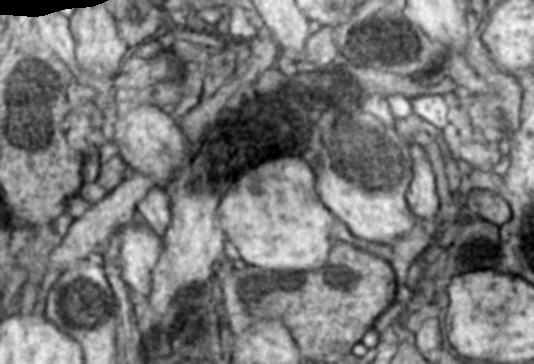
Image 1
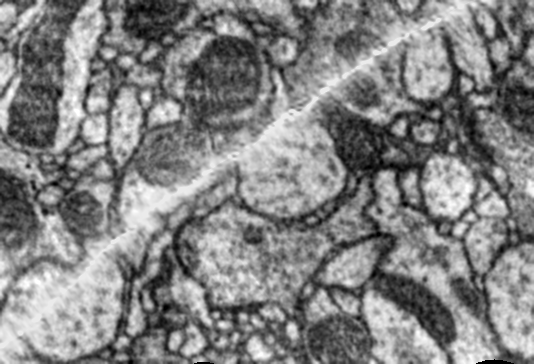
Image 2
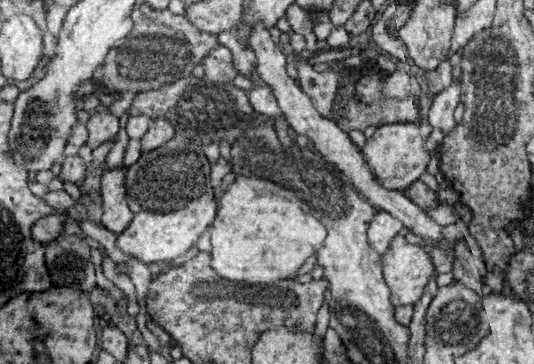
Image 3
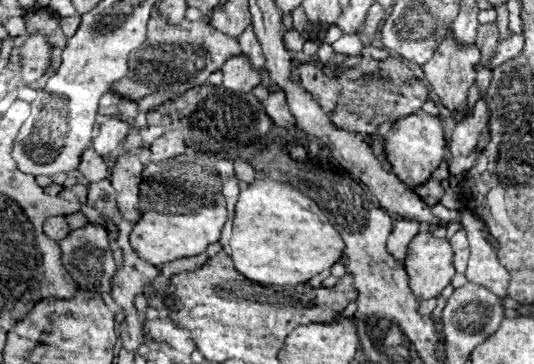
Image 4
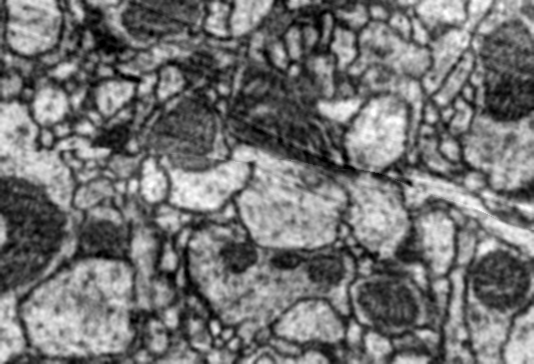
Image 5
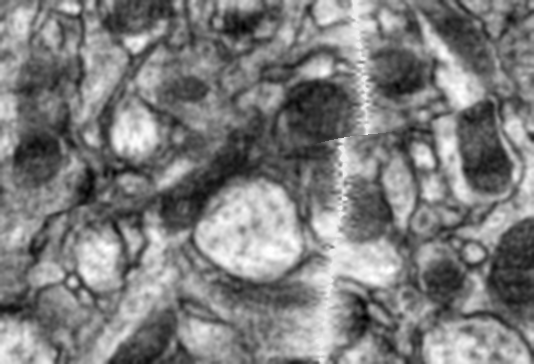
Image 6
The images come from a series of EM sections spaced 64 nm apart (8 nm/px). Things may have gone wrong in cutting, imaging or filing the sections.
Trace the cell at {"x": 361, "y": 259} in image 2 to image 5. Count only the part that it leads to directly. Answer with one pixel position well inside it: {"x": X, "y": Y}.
{"x": 308, "y": 319}

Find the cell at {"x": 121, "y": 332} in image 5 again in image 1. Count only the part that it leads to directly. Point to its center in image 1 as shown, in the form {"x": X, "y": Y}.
{"x": 491, "y": 316}

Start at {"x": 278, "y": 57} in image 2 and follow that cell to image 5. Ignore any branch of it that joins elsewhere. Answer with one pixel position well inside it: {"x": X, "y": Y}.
{"x": 276, "y": 52}

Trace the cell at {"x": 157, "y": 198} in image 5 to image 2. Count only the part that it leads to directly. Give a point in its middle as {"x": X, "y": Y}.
{"x": 127, "y": 119}

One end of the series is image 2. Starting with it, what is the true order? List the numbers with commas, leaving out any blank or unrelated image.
2, 6, 4, 3, 1, 5

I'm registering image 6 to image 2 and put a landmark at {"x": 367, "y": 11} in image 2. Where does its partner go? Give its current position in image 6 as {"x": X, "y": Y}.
{"x": 175, "y": 56}

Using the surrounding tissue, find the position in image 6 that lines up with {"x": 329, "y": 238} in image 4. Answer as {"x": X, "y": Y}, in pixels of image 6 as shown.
{"x": 206, "y": 231}

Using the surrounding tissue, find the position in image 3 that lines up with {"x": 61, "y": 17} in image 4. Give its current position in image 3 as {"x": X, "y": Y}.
{"x": 44, "y": 7}

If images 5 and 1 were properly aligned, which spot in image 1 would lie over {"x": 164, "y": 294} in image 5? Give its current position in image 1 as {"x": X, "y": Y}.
{"x": 419, "y": 304}

